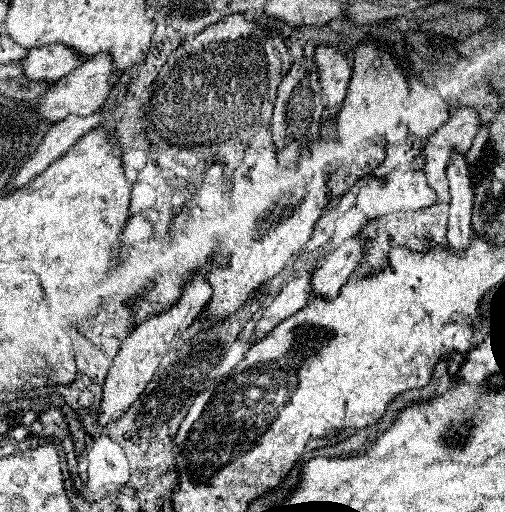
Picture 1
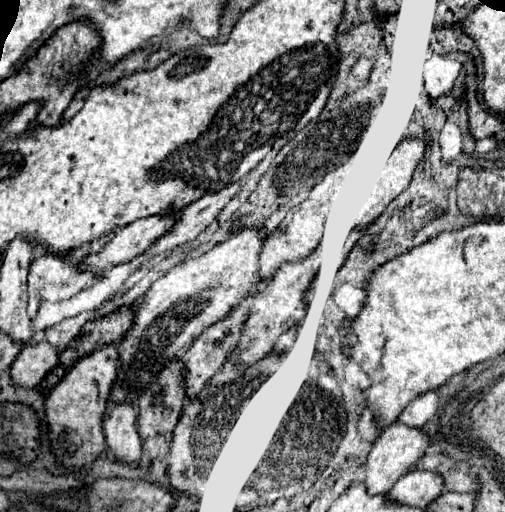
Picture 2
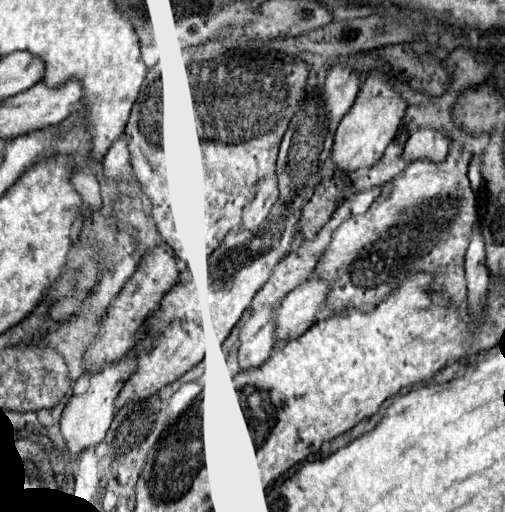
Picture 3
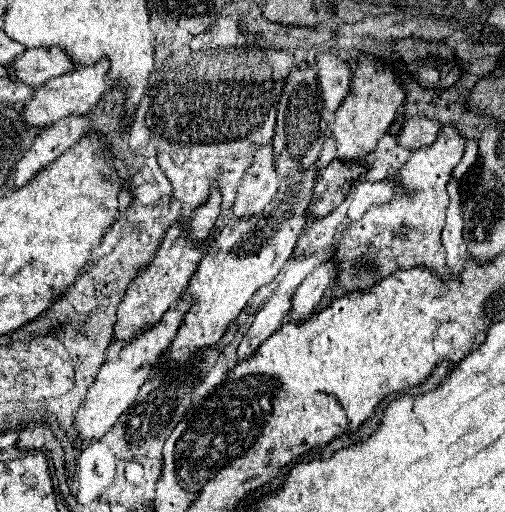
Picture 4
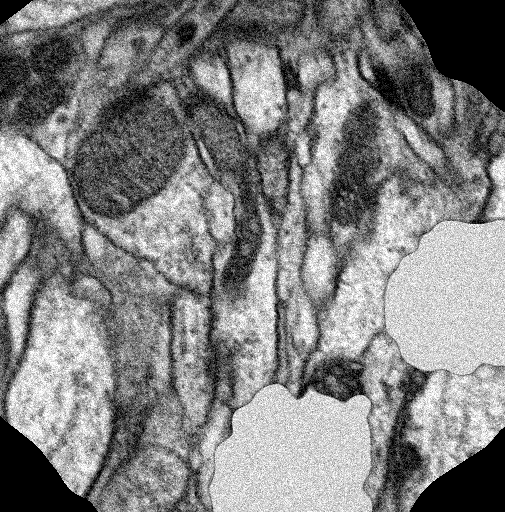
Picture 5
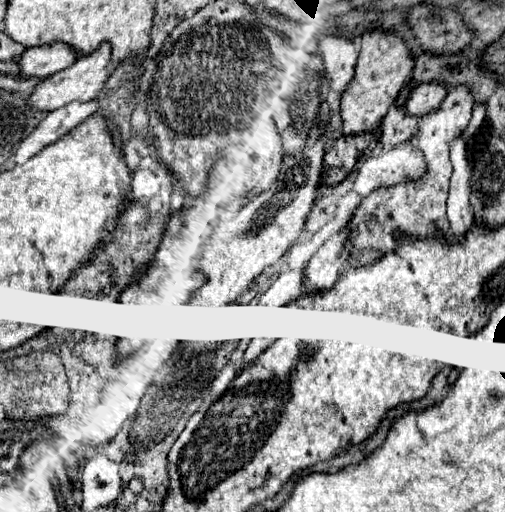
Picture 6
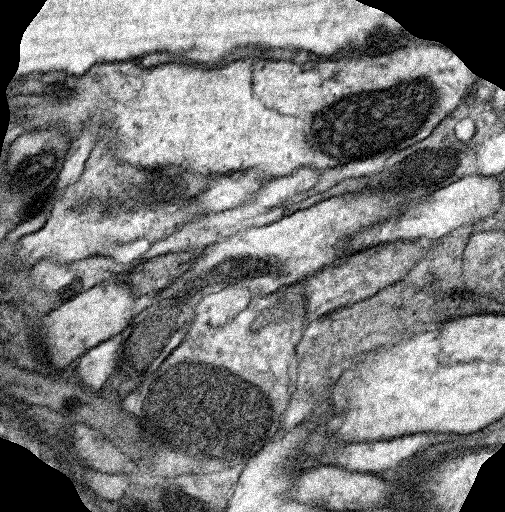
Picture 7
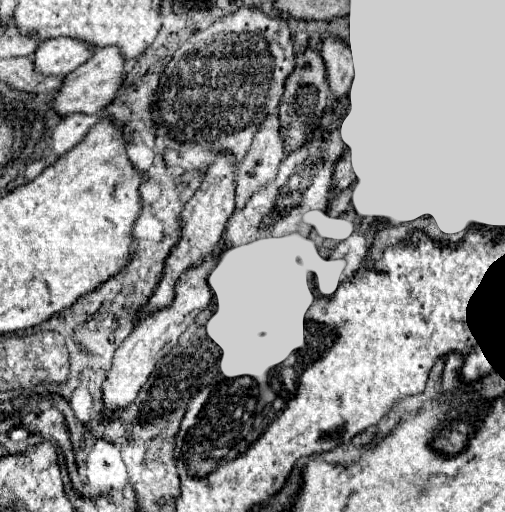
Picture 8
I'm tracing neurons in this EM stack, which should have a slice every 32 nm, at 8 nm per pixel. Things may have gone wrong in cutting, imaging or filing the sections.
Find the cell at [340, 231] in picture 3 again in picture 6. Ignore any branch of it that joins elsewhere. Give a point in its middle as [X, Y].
[420, 208]

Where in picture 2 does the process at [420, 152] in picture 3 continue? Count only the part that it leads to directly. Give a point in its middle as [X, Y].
[30, 363]

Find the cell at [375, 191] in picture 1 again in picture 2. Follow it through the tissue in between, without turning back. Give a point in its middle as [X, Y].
[50, 278]

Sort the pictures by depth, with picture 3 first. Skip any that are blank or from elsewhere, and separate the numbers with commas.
3, 5, 7, 4, 6, 1, 8, 2

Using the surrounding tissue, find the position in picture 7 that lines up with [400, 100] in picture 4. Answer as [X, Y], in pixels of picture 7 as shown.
[46, 316]

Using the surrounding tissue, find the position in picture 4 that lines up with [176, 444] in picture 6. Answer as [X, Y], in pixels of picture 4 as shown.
[174, 433]

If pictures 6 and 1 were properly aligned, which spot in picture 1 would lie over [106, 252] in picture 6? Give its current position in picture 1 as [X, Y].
[105, 272]

